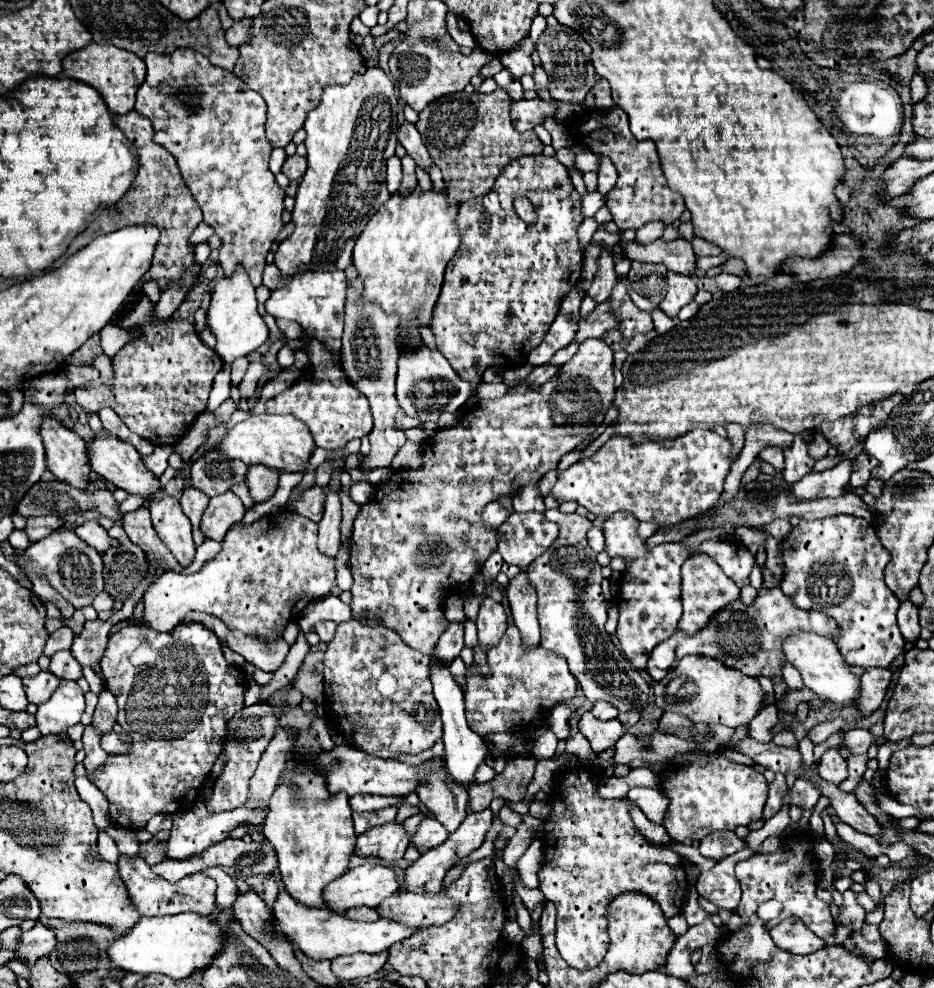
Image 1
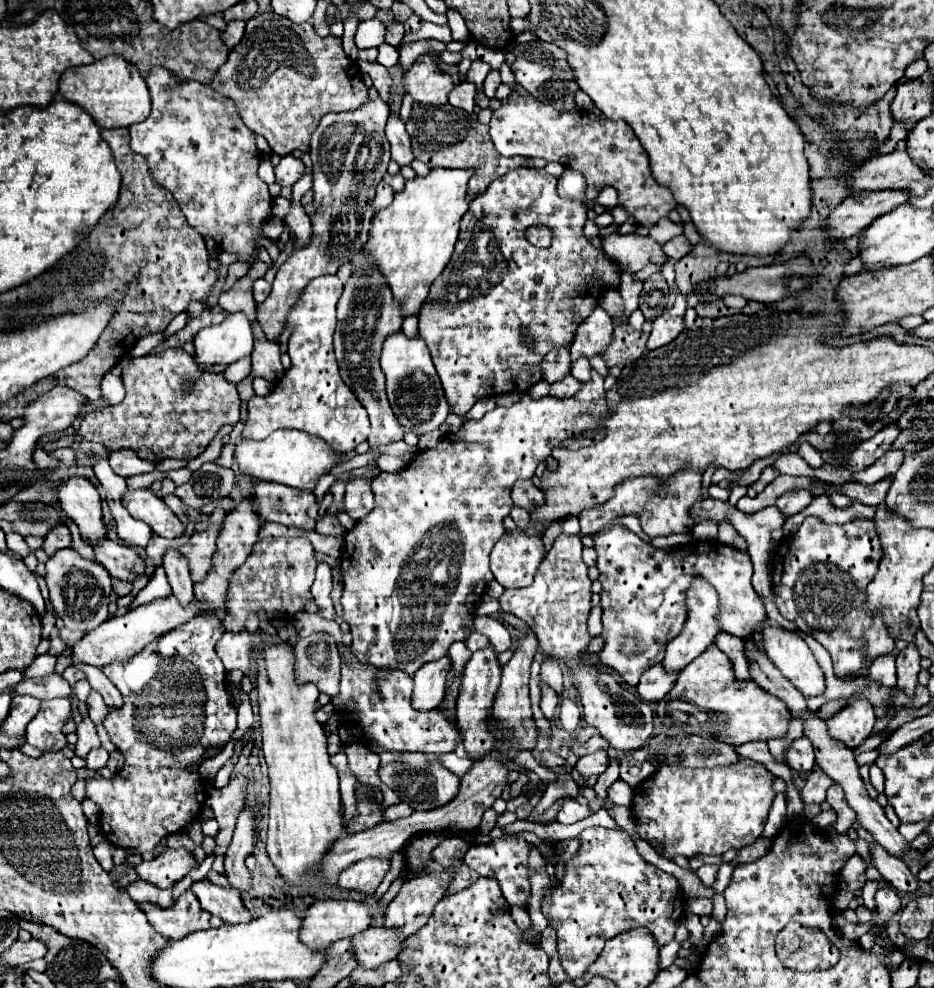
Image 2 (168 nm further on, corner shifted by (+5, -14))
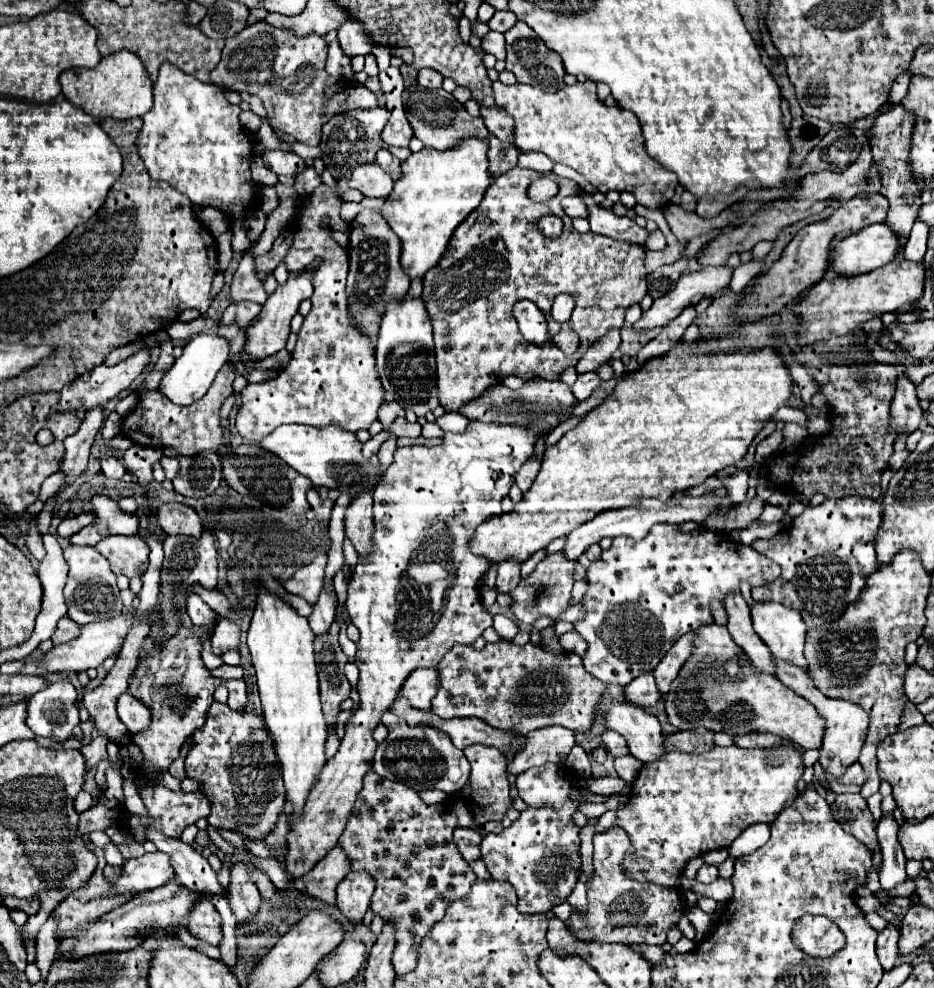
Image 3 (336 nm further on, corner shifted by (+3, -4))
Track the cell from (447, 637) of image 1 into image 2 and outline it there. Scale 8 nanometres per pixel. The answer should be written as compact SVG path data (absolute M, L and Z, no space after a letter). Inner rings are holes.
M448 656L426 662L422 670L414 674L414 690L412 690L412 706L416 710L436 710L440 702L444 700L444 684L446 684L446 672L450 668Z

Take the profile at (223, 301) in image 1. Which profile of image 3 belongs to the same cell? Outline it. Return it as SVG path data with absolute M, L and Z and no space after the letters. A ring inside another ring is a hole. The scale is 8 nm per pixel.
M208 332L208 334L196 334L186 346L182 356L174 362L174 366L164 374L162 382L160 382L160 390L174 402L180 406L188 406L192 402L196 402L198 398L202 398L214 376L218 374L218 370L228 362L228 354L230 354L230 342L228 338L216 334L216 332Z

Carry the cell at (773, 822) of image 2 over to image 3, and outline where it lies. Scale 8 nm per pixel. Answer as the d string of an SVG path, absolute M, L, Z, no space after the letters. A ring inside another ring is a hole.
M754 824L752 828L744 830L728 848L732 858L740 858L744 854L752 854L760 846L764 846L770 838L770 824Z

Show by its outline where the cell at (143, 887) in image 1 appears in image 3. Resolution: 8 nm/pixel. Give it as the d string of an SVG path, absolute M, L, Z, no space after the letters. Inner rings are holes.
M198 898L190 912L188 912L188 928L190 934L196 938L206 940L212 946L218 946L222 940L222 930L220 930L220 914L216 912L214 904L208 898Z

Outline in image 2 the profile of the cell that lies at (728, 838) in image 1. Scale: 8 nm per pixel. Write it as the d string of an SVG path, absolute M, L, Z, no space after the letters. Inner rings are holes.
M704 864L696 870L696 876L702 880L704 886L712 886L716 880L716 874L718 874L718 866L714 866L714 864Z

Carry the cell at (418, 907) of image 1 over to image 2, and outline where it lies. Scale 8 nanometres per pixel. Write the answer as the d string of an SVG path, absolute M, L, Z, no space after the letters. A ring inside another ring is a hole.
M370 926L354 936L354 958L358 958L358 966L366 970L396 958L400 950L402 950L402 942L394 928Z

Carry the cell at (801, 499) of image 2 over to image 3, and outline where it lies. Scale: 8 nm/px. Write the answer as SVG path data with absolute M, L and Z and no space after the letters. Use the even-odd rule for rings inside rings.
M766 504L766 508L764 508L764 512L762 512L762 516L760 516L760 520L762 522L778 522L778 520L782 520L784 518L784 508L782 506L774 506L774 504Z

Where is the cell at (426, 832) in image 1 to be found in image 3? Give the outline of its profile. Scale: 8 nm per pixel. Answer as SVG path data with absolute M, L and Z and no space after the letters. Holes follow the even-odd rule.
M470 828L454 830L454 844L466 862L480 858L480 840L482 840L482 834L476 830L470 830Z

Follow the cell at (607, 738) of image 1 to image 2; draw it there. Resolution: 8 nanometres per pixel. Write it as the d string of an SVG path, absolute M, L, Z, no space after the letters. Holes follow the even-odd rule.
M600 750L600 752L594 752L594 754L588 754L588 756L584 756L584 758L580 758L578 760L578 764L576 764L576 772L580 774L580 776L584 776L584 778L588 778L588 776L592 776L592 774L602 774L606 768L608 768L608 756L606 756L606 750Z

